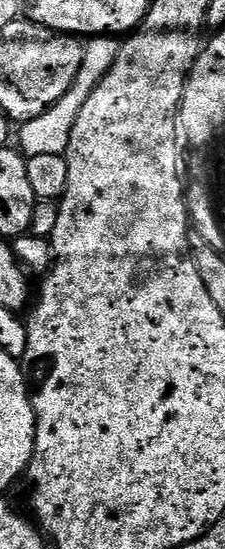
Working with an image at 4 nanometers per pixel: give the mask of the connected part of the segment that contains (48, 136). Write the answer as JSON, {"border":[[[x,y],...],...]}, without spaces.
{"border":[[[94,36],[83,45],[80,70],[68,92],[52,108],[21,125],[23,127],[20,130],[20,144],[18,146],[26,158],[65,155],[68,141],[71,139],[72,128],[75,127],[76,118],[79,116],[81,108],[84,108],[85,101],[95,91],[96,84],[111,70],[116,56],[119,54],[120,46],[121,43],[112,36]]]}

